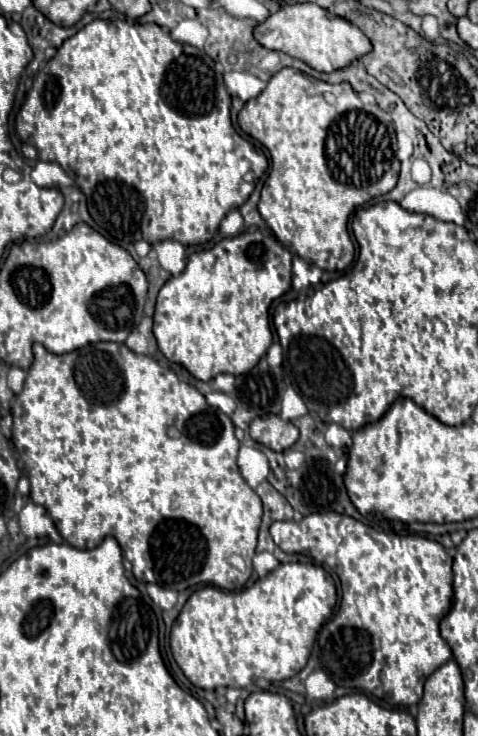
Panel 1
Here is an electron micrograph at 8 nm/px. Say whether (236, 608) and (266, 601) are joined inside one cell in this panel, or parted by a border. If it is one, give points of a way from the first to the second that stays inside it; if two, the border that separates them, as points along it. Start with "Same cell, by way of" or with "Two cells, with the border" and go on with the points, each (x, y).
Same cell, by way of (251, 605)

